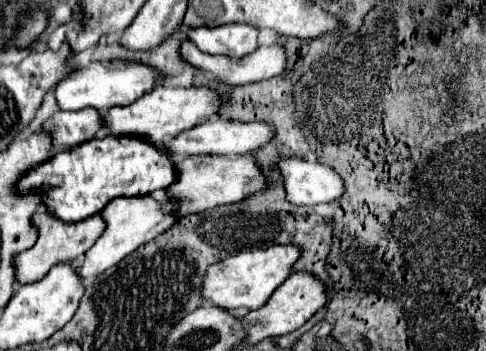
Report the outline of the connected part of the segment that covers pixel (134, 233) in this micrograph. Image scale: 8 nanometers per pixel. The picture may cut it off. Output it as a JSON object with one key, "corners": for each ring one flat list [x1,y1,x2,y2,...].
{"corners":[[133,196,133,198,115,198,101,210,101,218,105,220,105,230,99,236,99,240,87,250,83,260,75,264,75,272,87,280,93,276,99,276,103,270,115,266,125,256,129,256,133,250,137,250,141,244,151,242,151,238,163,234,167,228,177,222,175,216,171,216,173,204,167,198,153,198,153,196]]}

